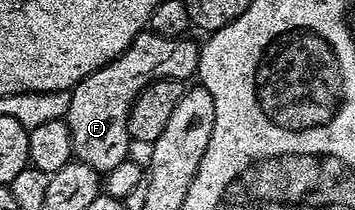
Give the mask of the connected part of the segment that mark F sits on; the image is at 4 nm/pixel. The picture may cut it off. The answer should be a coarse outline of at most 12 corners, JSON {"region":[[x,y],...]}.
{"region":[[144,29],[71,88],[74,158],[129,158],[129,113],[157,79],[187,81],[200,44]]}

